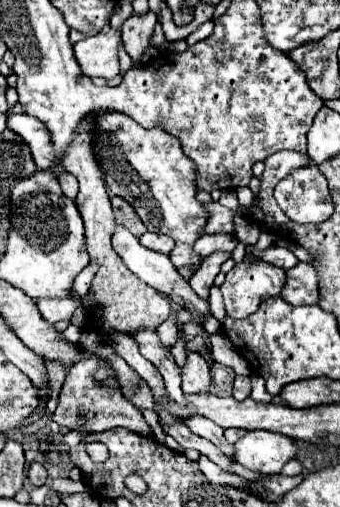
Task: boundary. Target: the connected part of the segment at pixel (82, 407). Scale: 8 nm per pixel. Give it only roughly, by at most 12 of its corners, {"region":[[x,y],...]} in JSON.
{"region":[[101,357],[67,371],[53,413],[79,431],[151,433],[115,379],[95,383]]}

